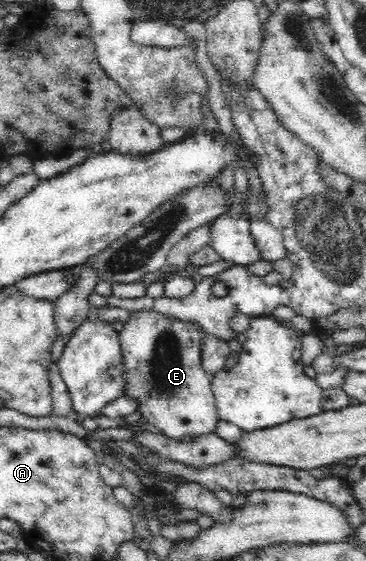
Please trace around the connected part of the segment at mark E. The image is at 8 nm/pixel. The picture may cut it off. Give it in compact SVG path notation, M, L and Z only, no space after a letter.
M147 310L131 313L118 333L125 382L123 395L137 403L142 417L165 439L174 442L216 433L220 419L209 374L202 367L200 342L203 332L198 326L167 320Z

